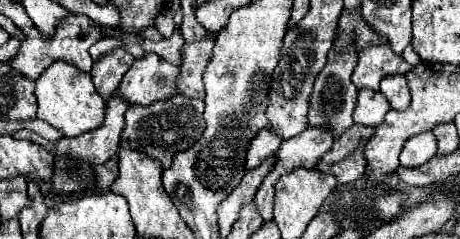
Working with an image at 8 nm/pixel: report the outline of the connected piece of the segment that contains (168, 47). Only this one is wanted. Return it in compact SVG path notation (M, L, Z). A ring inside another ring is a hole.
M175 30L171 38L167 40L159 40L159 42L151 42L151 40L145 40L141 46L147 50L147 52L155 52L159 58L179 66L181 62L181 48L183 48L185 40L183 40L183 34L181 30Z

